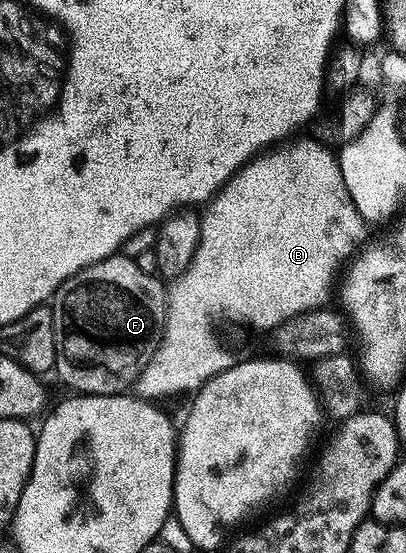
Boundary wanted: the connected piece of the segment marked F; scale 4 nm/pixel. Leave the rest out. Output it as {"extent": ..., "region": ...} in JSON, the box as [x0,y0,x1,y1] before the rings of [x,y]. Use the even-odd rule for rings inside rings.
{"extent":[50,253,168,395],"region":[[[117,253],[82,269],[66,280],[50,300],[56,342],[54,375],[69,387],[69,392],[82,395],[123,395],[131,392],[160,348],[164,322],[168,320],[165,284],[156,275],[142,273],[135,258],[124,254]]]}

